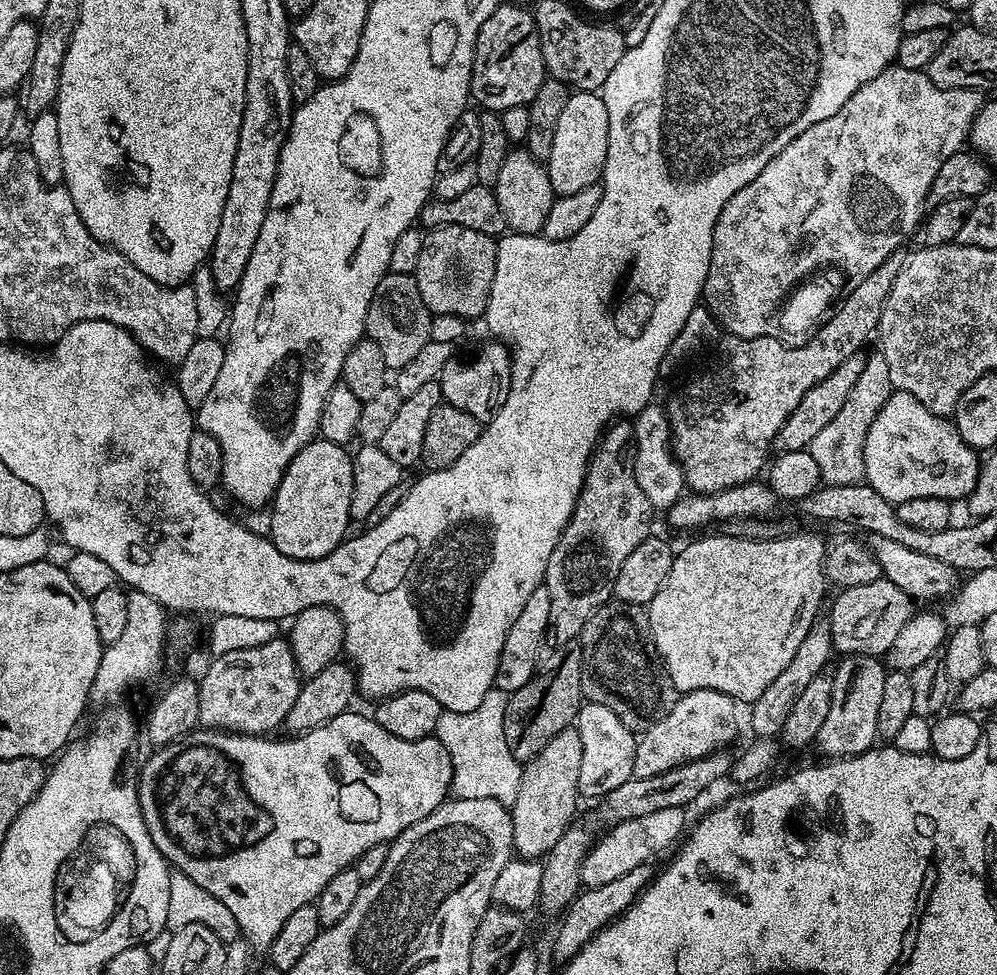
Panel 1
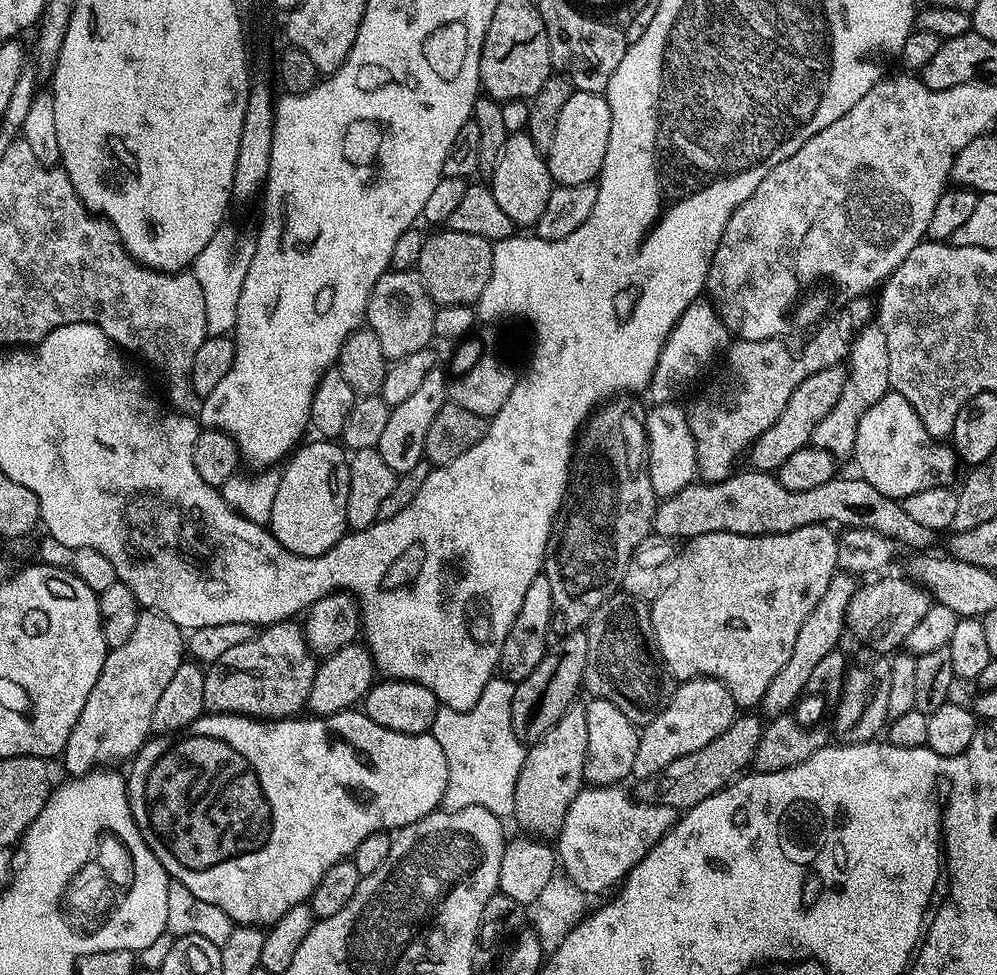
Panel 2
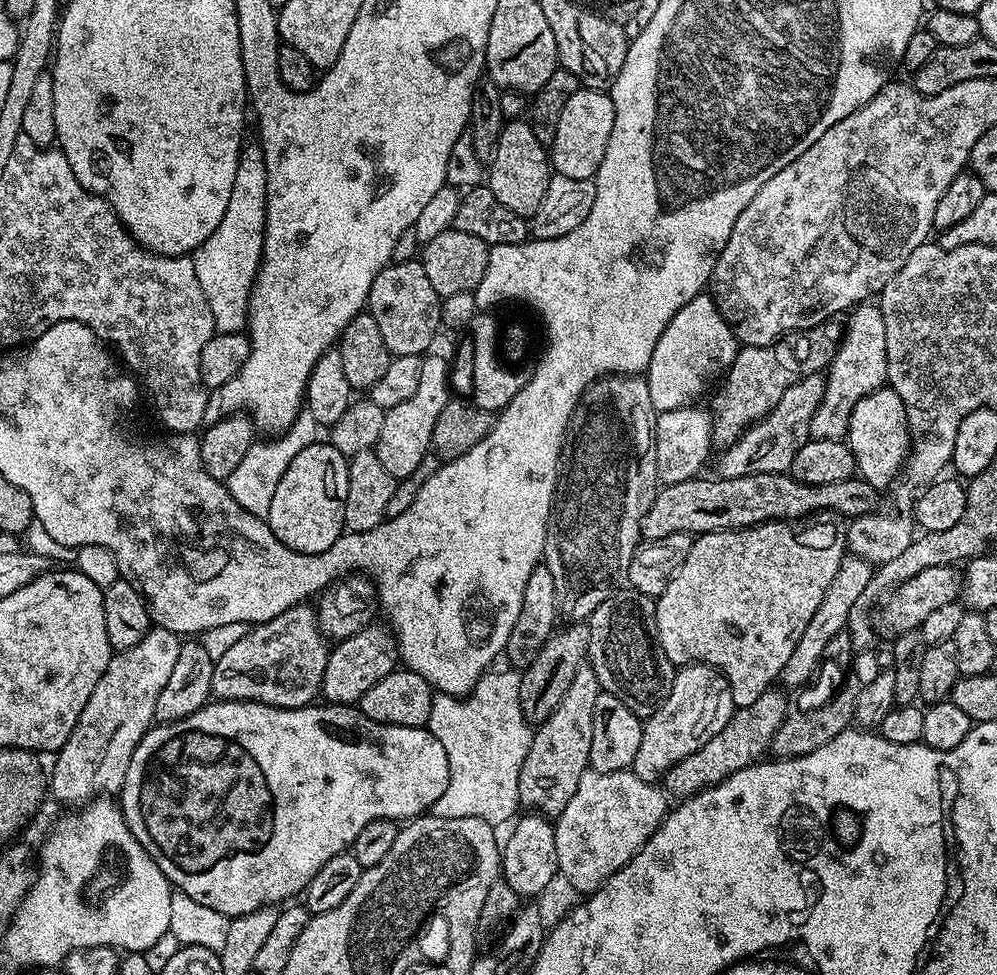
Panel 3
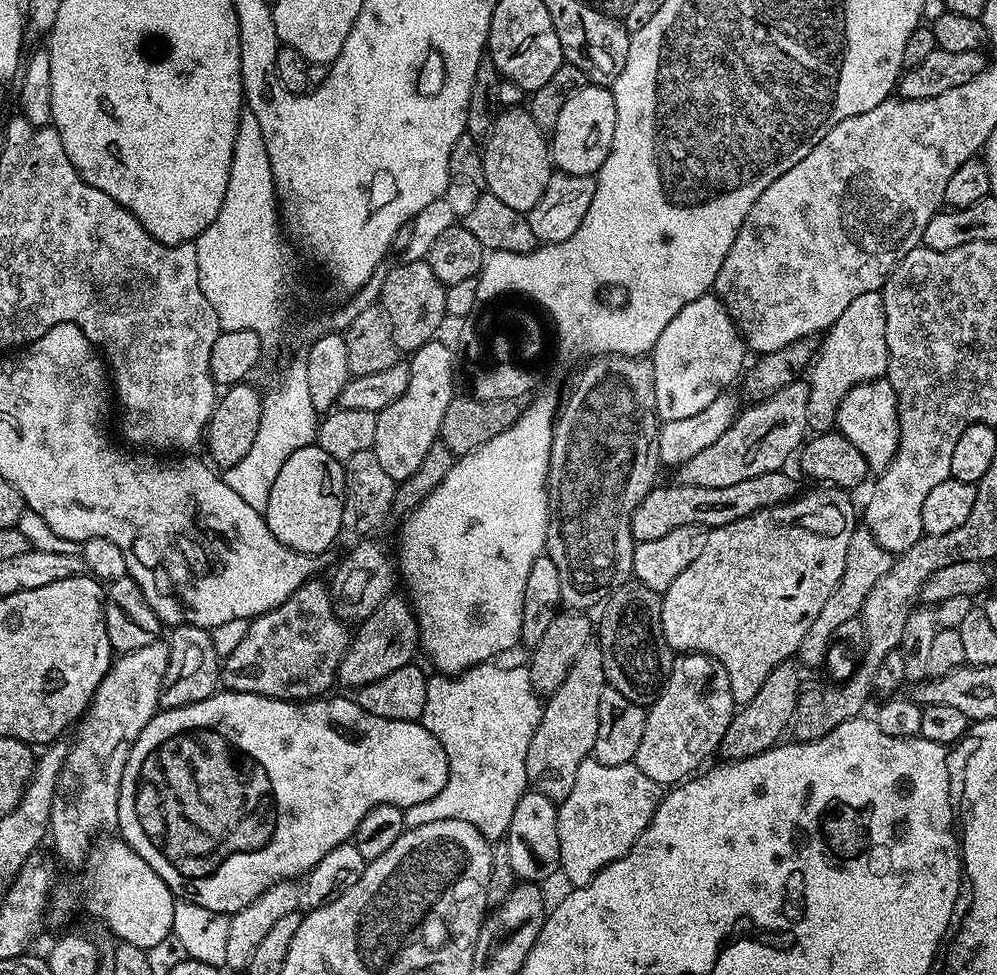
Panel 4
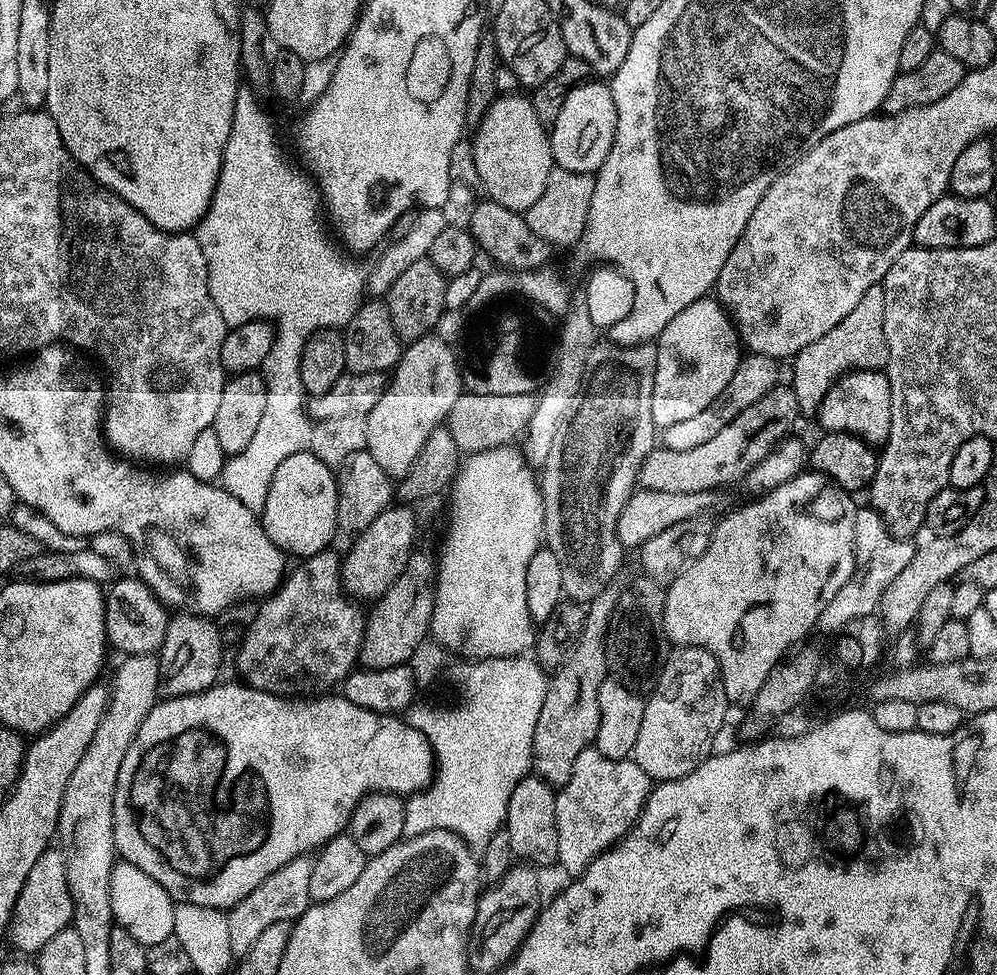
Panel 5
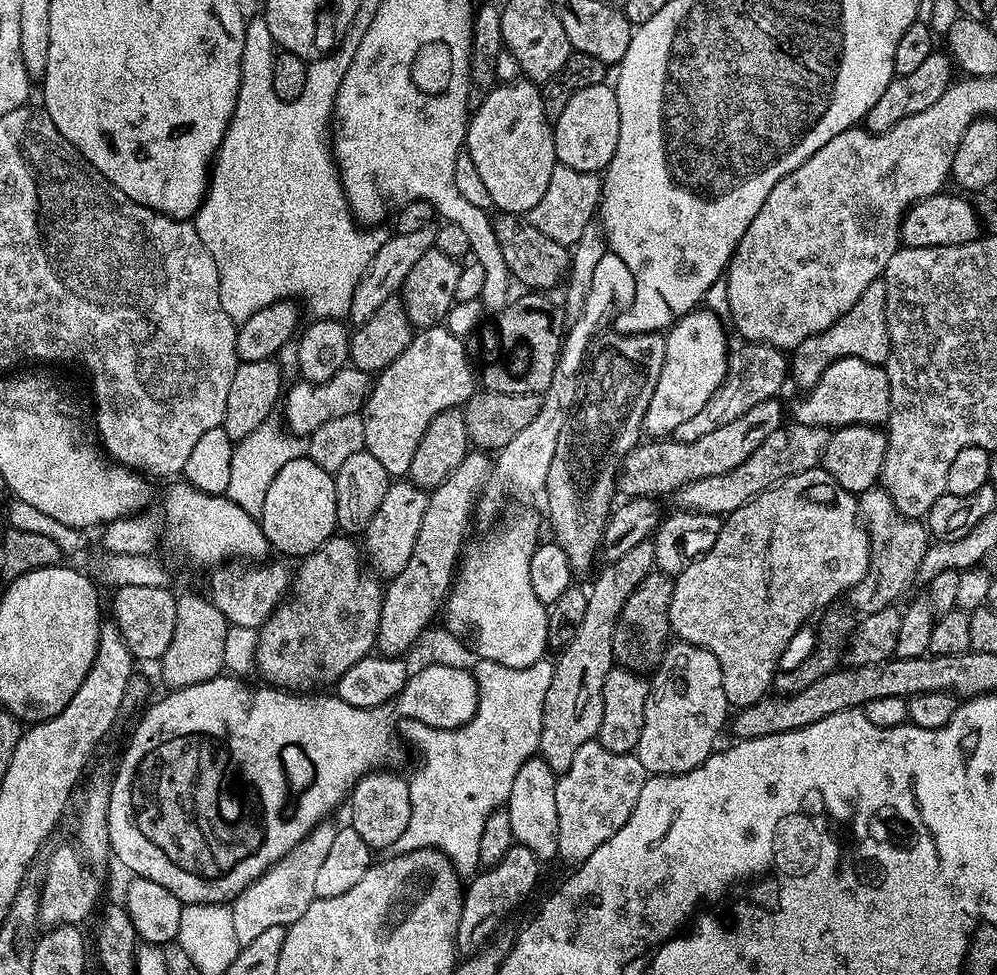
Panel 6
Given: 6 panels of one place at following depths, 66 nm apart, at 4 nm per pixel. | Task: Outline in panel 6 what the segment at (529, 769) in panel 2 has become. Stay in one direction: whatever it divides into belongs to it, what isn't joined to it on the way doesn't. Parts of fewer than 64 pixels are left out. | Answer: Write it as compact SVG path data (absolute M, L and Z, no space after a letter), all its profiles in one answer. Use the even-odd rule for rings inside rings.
M651 539L638 542L622 558L607 561L600 572L600 577L587 589L588 601L582 626L578 634L555 657L550 690L546 690L546 702L542 714L542 738L538 755L544 759L554 773L570 770L578 746L597 739L602 726L602 682L606 674L614 667L612 659L612 639L614 626L620 616L622 606L630 594L653 571L656 559Z

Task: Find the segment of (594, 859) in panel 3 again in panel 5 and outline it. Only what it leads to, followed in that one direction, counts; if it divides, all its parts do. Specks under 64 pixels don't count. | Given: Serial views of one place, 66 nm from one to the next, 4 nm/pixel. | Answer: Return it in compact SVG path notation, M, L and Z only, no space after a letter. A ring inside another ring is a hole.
M595 746L578 754L570 782L556 792L558 862L573 878L586 871L596 856L613 848L635 826L653 787L654 782L646 770L631 758L611 760Z

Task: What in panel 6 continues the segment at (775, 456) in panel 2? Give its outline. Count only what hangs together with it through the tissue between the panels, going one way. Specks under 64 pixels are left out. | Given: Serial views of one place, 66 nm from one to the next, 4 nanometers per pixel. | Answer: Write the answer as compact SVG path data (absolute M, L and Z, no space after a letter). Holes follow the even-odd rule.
M773 398L751 407L741 417L713 433L698 438L698 442L678 442L674 438L652 438L637 444L636 449L620 461L618 469L618 488L625 497L646 496L660 498L660 495L671 494L686 482L698 478L710 478L711 475L724 474L734 470L746 460L774 432L783 427L786 410L780 400Z

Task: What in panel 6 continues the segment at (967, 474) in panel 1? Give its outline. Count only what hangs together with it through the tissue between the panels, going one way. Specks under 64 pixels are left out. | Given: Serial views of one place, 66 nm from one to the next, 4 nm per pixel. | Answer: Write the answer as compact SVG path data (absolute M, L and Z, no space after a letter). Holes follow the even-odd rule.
M857 356L835 360L818 378L812 388L790 408L795 423L835 430L851 424L887 425L890 414L890 382L887 367L871 364Z

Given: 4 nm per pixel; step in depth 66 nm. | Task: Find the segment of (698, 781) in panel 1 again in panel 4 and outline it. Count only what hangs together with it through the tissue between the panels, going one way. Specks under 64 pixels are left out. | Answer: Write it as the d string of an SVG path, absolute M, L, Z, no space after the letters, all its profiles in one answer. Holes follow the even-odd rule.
M795 659L782 661L778 666L774 666L774 670L770 670L766 682L762 682L762 687L759 688L758 694L754 694L752 701L739 705L733 711L730 726L726 726L724 741L719 746L719 751L724 752L725 761L754 758L766 750L775 748L785 739L802 700L799 671L801 672L801 669Z

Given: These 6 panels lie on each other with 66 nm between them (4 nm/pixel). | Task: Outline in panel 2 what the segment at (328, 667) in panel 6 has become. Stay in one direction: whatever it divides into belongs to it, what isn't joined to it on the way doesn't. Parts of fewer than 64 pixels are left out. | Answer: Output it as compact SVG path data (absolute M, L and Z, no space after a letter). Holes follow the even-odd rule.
M289 618L261 627L249 641L231 647L207 665L204 707L209 713L232 712L257 720L286 720L305 711L318 660L308 649L303 627L294 621Z

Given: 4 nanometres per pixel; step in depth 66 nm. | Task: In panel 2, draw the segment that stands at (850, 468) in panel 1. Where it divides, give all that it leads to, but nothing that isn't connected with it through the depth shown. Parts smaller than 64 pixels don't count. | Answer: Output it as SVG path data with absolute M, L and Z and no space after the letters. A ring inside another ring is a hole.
M870 322L865 326L856 339L852 341L852 351L846 361L848 377L841 388L838 402L830 410L826 418L814 427L811 447L829 452L833 458L852 456L854 438L858 438L858 422L862 422L862 414L878 402L890 391L890 354L886 350L886 334L882 334L879 323Z

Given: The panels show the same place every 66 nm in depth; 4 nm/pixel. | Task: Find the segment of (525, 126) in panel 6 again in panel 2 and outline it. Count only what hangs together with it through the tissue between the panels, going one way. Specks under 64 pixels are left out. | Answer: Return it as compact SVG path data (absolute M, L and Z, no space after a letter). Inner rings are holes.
M527 131L511 133L502 146L502 154L498 158L498 166L494 166L490 177L490 187L498 206L512 220L513 225L528 224L535 226L538 218L542 218L542 210L546 210L546 202L550 199L554 181L545 153L539 152Z

